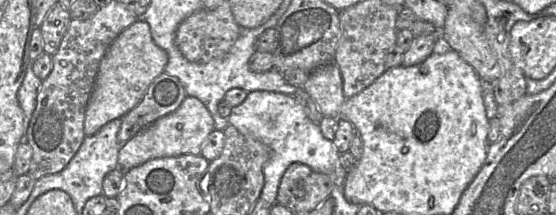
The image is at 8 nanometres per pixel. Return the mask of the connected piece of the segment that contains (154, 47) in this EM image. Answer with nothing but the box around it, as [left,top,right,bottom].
[84,18,168,136]

